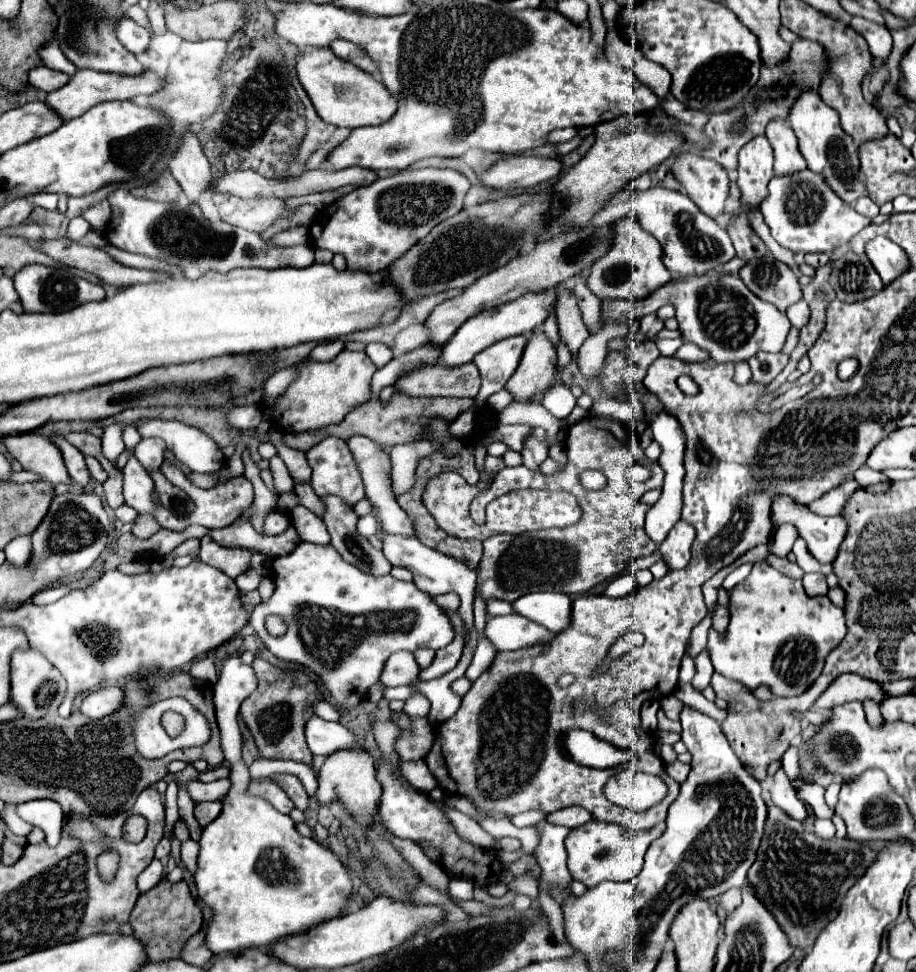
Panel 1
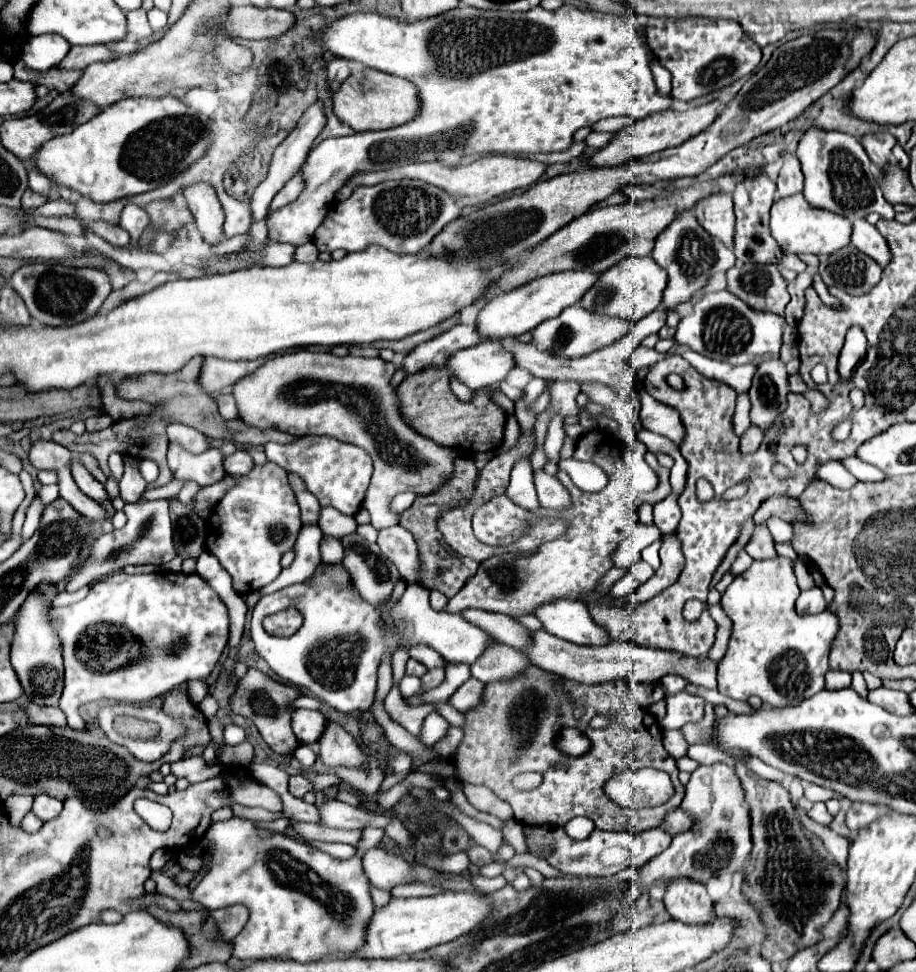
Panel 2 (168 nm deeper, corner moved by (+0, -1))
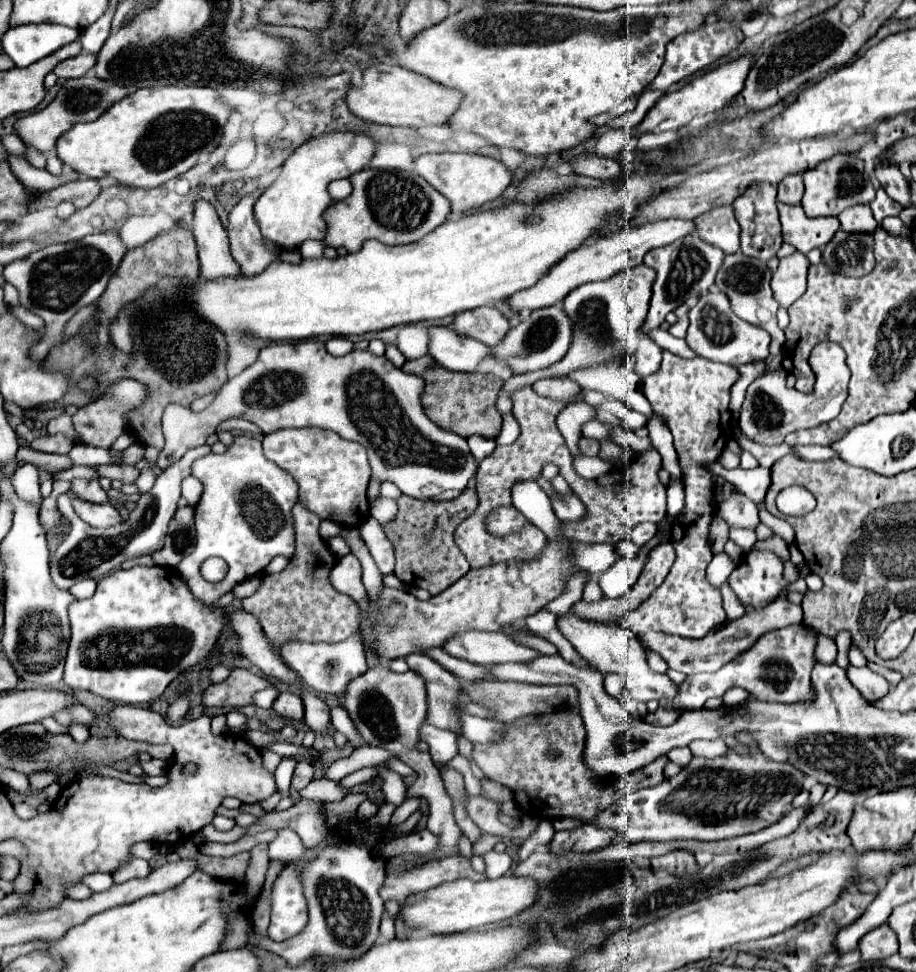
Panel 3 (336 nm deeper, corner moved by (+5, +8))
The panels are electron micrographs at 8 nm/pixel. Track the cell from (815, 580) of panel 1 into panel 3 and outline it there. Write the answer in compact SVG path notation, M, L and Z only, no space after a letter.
M785 596L773 600L765 608L759 610L747 610L741 618L725 622L721 628L715 628L709 632L709 636L703 636L699 640L689 640L689 638L677 638L669 636L663 632L647 632L641 636L641 644L659 652L661 658L669 664L671 670L683 672L683 674L699 674L699 672L715 672L733 658L737 658L741 652L749 650L765 632L781 630L791 624L801 624L803 622L803 610L797 604L791 604L785 600Z

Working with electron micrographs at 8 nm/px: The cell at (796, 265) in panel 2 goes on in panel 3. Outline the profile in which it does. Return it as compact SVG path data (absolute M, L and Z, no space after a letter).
M791 254L779 260L779 268L771 278L773 296L777 296L777 304L789 308L803 292L805 292L805 278L807 278L809 260L805 254Z

